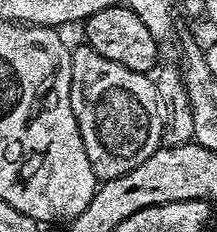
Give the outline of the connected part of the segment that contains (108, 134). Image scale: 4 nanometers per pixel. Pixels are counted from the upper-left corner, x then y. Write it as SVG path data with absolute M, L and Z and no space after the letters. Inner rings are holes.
M86 44L71 50L71 107L85 144L85 156L89 156L96 179L106 180L133 172L133 168L145 164L163 142L165 127L154 81L146 74L138 74L129 68L121 68L121 64L113 64L113 60L105 60L105 56Z

